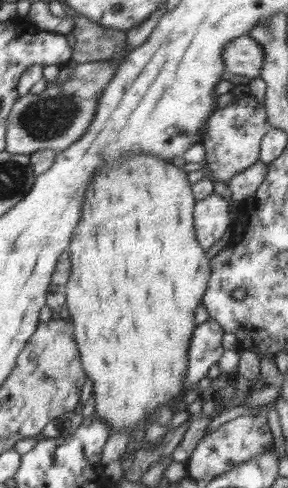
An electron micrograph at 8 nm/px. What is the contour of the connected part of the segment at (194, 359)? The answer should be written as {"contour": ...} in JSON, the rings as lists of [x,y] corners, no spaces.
{"contour":[[[213,320],[195,327],[187,353],[187,369],[182,381],[186,391],[196,390],[197,383],[207,377],[212,365],[222,358],[222,340],[225,334],[222,326]]]}

